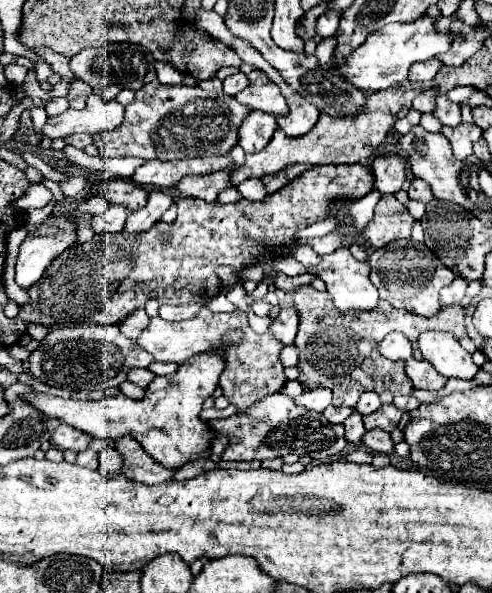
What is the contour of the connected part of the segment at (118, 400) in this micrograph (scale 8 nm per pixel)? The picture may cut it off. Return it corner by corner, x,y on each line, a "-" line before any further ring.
231,330
223,336
223,346
215,352
201,352
195,360
187,360
187,364
179,364
179,370
171,376
155,376
155,380
145,388
145,396
141,400
127,398
125,394
117,394
111,398
103,398
97,402
83,400
65,400
57,396
49,396
45,392
25,392
23,400
35,406
39,412
61,420
67,426
79,428
91,438
103,440
119,440
123,436
133,436
149,456
161,462
165,468
179,468
189,460
205,456
205,450
211,444
215,432
199,420
199,412
203,410
203,402
215,392
219,376
225,368
223,364
223,348
231,344
239,344
243,332

